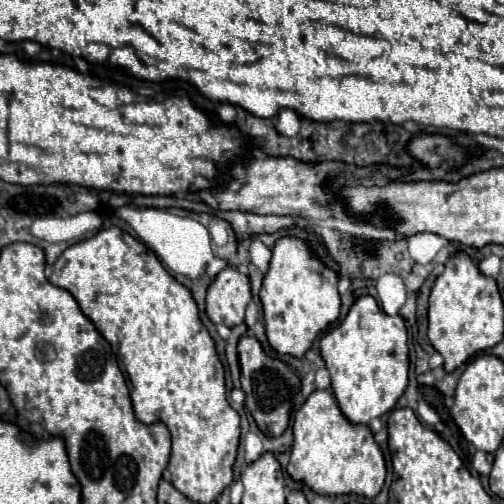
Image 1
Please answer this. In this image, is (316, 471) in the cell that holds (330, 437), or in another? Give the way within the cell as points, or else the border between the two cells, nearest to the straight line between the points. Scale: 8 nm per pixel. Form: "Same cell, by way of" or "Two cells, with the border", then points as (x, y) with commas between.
Same cell, by way of (323, 454)

